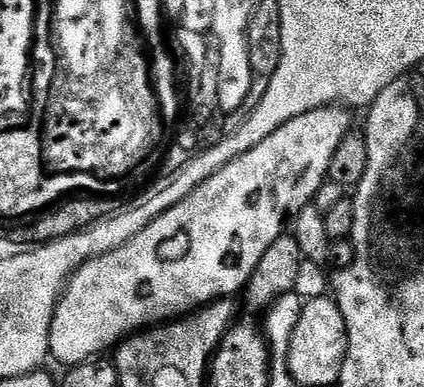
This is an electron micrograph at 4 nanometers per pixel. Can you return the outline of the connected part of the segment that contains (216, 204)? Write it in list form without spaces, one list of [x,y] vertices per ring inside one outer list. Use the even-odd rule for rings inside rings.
[[[332,105],[330,107],[319,107],[316,111],[310,111],[309,113],[303,113],[301,117],[293,117],[293,121],[281,125],[281,129],[277,129],[277,133],[269,133],[269,137],[265,137],[265,141],[261,141],[261,145],[249,149],[244,155],[239,155],[229,165],[225,165],[221,171],[210,175],[196,191],[189,193],[189,197],[185,197],[175,207],[169,208],[163,215],[158,215],[133,241],[121,245],[121,249],[115,249],[113,253],[91,259],[86,266],[80,267],[72,276],[71,282],[68,283],[67,289],[63,292],[55,310],[53,325],[51,326],[50,349],[53,359],[56,359],[59,363],[67,363],[66,365],[78,365],[98,360],[100,357],[106,356],[103,354],[107,350],[108,354],[112,349],[118,347],[132,333],[138,333],[150,328],[152,325],[162,325],[180,317],[186,317],[196,309],[205,307],[208,303],[213,303],[217,299],[238,296],[238,291],[240,294],[246,288],[247,282],[253,277],[261,257],[265,257],[265,249],[269,249],[269,245],[273,245],[273,241],[277,241],[280,235],[284,234],[286,227],[283,226],[286,223],[288,226],[292,217],[304,211],[305,208],[312,206],[316,195],[319,194],[324,183],[328,182],[331,174],[333,153],[337,153],[337,145],[341,145],[341,141],[352,130],[351,115],[350,110],[339,105]]]

